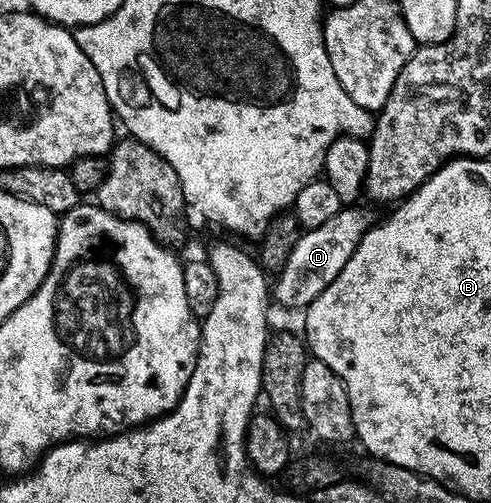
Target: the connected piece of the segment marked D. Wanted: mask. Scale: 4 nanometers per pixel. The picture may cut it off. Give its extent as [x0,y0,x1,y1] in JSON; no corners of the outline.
[273,204,377,308]

